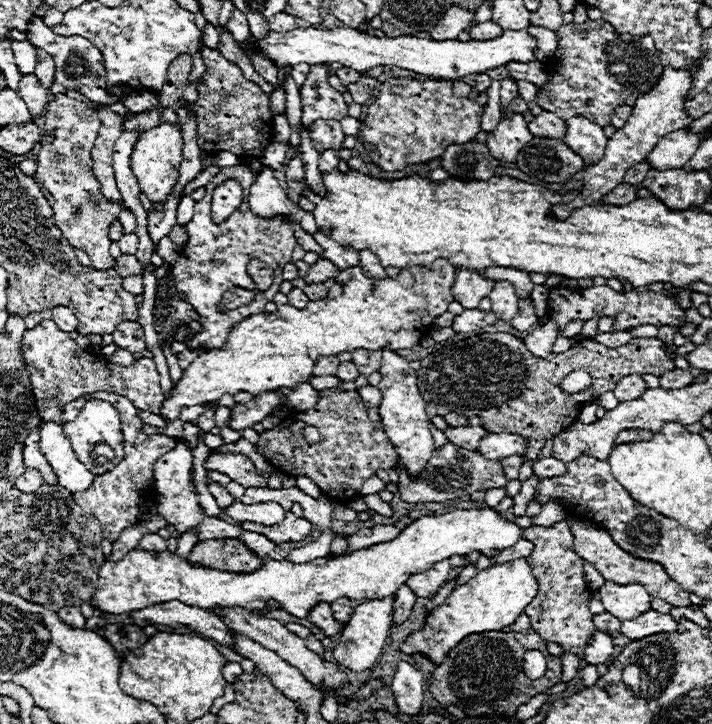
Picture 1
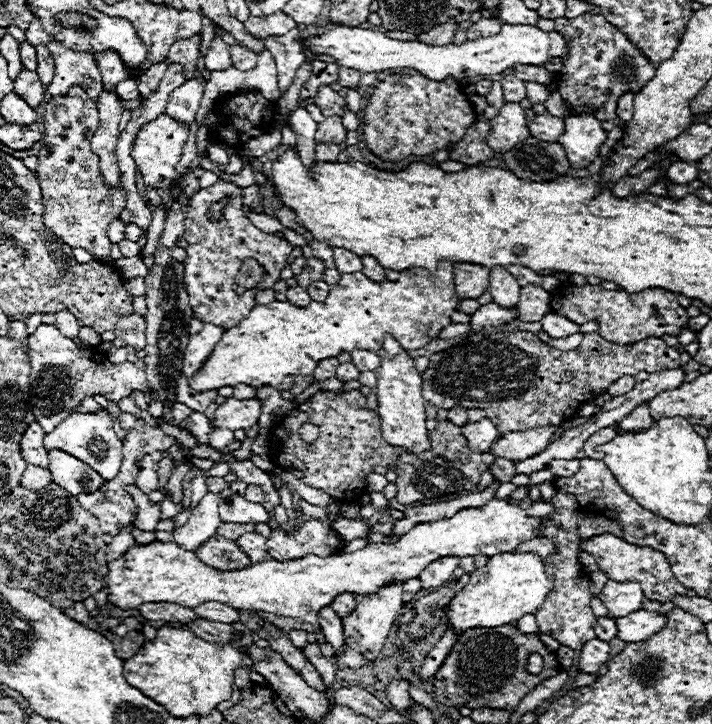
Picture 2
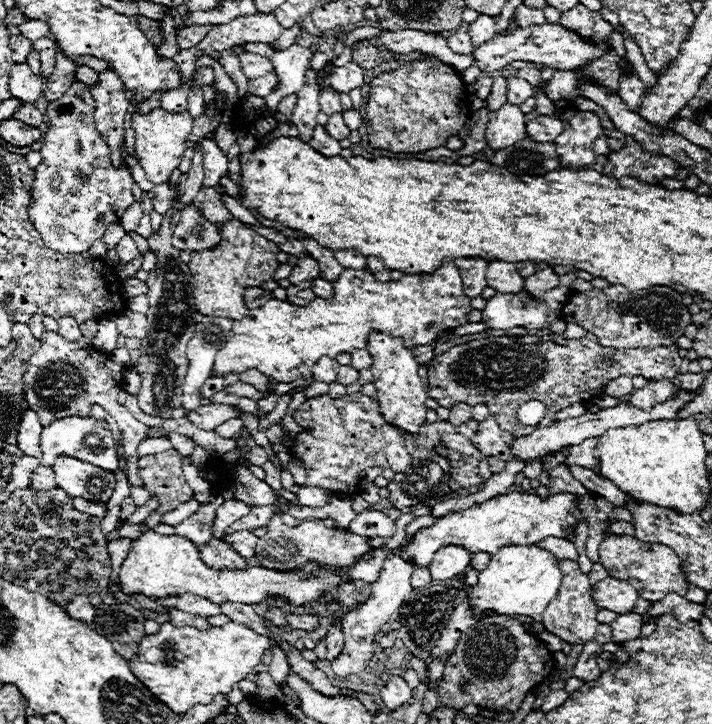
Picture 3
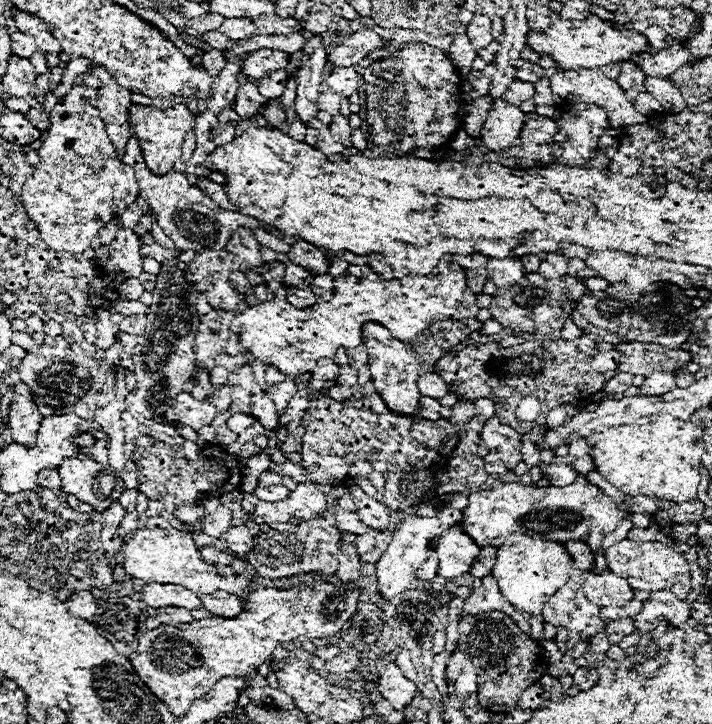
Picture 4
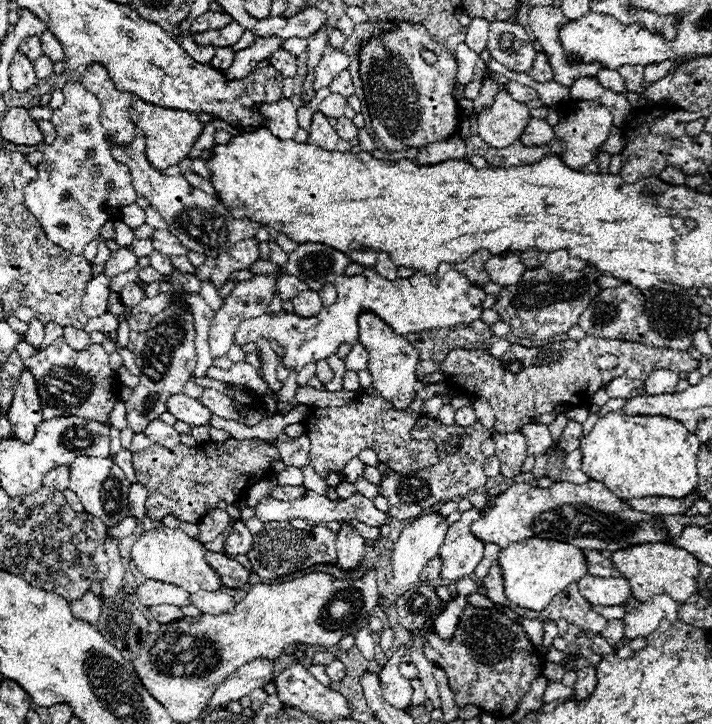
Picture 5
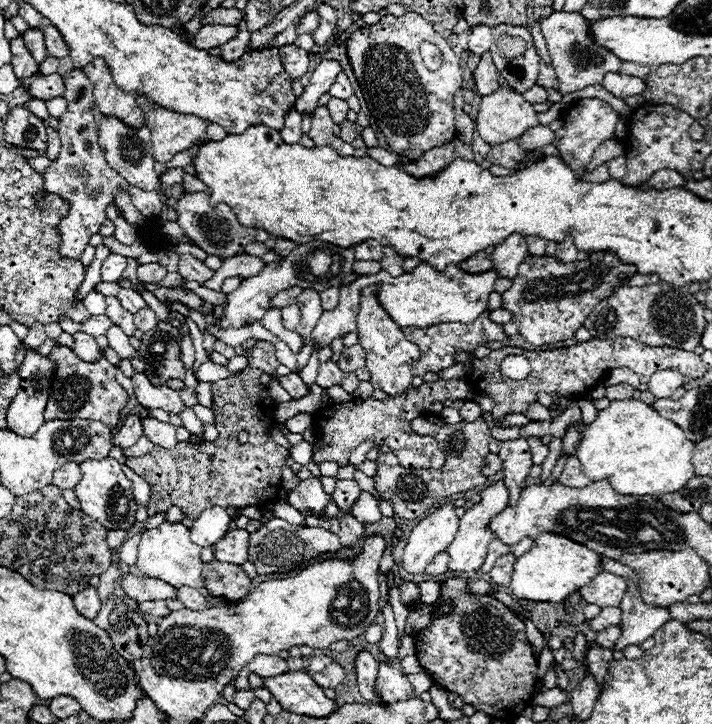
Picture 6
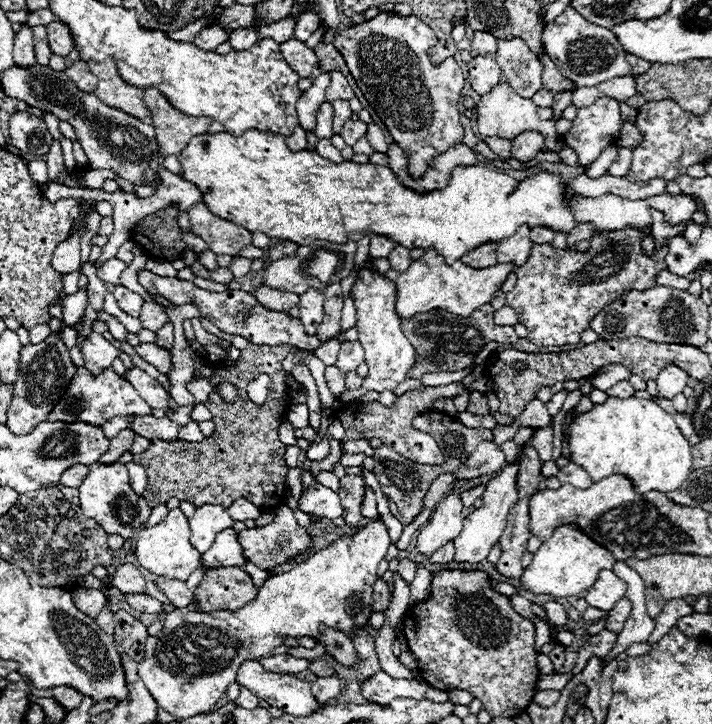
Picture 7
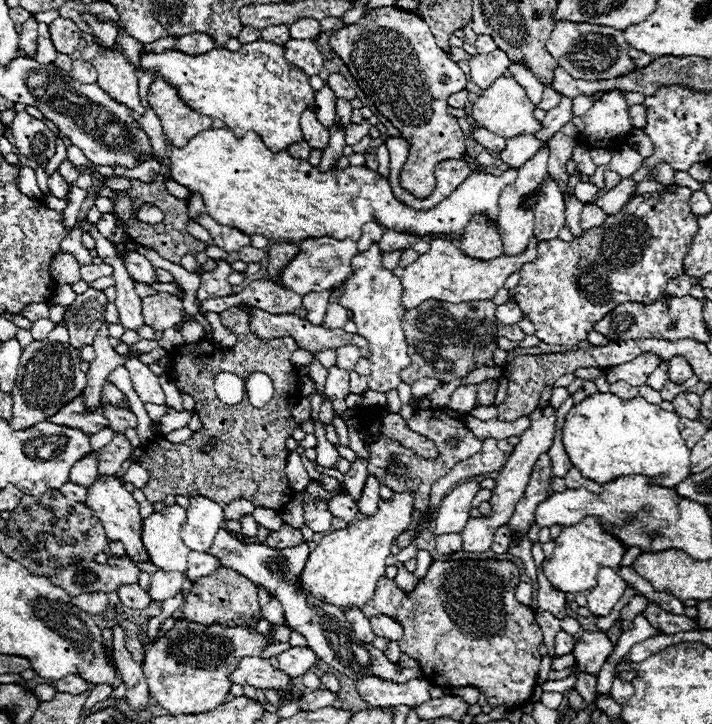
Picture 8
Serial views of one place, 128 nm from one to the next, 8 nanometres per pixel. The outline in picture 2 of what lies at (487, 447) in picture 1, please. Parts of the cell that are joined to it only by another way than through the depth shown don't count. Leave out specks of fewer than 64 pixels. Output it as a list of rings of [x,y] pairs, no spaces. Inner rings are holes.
[[[544,426],[544,428],[524,430],[524,432],[502,434],[496,442],[492,442],[490,454],[496,456],[496,458],[508,458],[508,460],[514,460],[514,462],[532,458],[548,446],[550,436],[554,432],[556,432],[556,428]]]

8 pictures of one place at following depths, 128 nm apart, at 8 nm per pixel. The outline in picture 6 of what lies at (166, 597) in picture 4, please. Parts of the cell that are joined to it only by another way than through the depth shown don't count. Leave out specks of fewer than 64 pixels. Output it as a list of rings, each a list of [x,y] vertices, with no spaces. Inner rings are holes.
[[[124,574],[122,588],[136,602],[176,598],[176,588],[162,582],[162,580],[156,580],[156,578],[140,578],[134,574]]]

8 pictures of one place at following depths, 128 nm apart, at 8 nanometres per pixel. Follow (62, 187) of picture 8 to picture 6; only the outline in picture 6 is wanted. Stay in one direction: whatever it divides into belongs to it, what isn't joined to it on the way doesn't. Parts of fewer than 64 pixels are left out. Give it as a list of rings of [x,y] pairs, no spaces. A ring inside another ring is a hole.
[[[46,126],[46,134],[48,134],[48,148],[46,148],[46,156],[52,160],[56,158],[56,154],[60,152],[60,136],[54,128]]]

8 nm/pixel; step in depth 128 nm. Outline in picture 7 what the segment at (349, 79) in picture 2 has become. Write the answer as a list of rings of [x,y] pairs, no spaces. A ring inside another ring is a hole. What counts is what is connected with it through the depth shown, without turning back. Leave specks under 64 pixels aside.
[[[332,72],[332,74],[330,74],[330,86],[328,86],[328,90],[326,90],[326,100],[328,100],[328,102],[332,102],[334,98],[350,100],[352,96],[354,96],[354,92],[352,92],[352,88],[348,86],[344,74]]]

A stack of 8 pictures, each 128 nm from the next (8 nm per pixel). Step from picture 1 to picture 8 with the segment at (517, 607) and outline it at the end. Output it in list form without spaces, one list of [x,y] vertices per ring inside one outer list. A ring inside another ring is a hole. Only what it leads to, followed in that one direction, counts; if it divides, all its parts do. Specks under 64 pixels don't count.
[[[584,518],[578,524],[564,528],[554,542],[556,542],[556,548],[554,548],[552,556],[542,562],[542,570],[548,578],[548,582],[564,594],[592,590],[596,586],[598,570],[604,566],[618,568],[620,560],[626,552],[620,546],[620,542],[616,542],[608,532],[600,530],[600,524],[596,518]]]

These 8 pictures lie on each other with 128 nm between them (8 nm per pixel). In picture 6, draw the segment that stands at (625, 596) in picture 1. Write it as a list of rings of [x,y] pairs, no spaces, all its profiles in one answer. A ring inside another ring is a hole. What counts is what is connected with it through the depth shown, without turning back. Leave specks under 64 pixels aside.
[[[600,572],[596,574],[588,586],[580,588],[580,596],[584,602],[588,604],[596,604],[600,608],[608,608],[608,606],[618,606],[624,592],[626,592],[626,580],[610,574],[610,572]]]

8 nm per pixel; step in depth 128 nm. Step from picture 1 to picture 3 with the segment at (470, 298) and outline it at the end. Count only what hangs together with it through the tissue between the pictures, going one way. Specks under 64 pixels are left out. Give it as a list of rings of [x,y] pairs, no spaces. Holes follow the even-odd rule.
[[[458,258],[458,260],[454,260],[454,264],[460,270],[462,284],[464,284],[464,294],[468,298],[480,296],[482,290],[488,286],[486,284],[488,262],[484,262],[482,258]]]

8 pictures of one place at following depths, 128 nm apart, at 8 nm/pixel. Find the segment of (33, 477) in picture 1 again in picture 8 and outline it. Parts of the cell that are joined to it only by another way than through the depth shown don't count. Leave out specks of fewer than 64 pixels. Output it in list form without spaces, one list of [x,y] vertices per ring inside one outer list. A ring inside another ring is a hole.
[[[92,452],[88,458],[82,458],[70,470],[70,482],[78,486],[90,486],[98,478],[98,454]]]

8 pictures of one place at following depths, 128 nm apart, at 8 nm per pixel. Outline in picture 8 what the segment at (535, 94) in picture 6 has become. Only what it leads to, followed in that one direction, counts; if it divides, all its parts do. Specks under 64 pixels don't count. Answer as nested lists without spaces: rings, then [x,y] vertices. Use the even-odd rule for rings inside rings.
[[[546,88],[546,90],[544,90],[544,96],[542,96],[542,100],[540,100],[538,106],[540,106],[542,110],[550,110],[552,106],[556,106],[556,104],[560,102],[560,98],[562,98],[562,96],[560,96],[558,92],[554,92],[552,88]]]

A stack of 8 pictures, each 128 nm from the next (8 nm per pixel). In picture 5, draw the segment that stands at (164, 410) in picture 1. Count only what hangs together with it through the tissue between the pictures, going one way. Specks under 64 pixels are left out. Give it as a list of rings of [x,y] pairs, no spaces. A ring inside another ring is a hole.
[[[440,264],[434,274],[412,274],[410,278],[396,278],[386,280],[380,274],[376,274],[374,268],[366,268],[358,276],[340,276],[334,282],[334,288],[338,292],[336,304],[322,308],[316,316],[302,318],[296,312],[280,312],[280,314],[260,314],[258,318],[240,322],[234,344],[244,346],[248,342],[254,342],[256,338],[276,340],[284,348],[282,364],[288,370],[300,370],[308,362],[326,360],[332,356],[338,346],[350,344],[354,346],[358,342],[358,322],[356,318],[360,312],[372,312],[380,316],[396,334],[412,334],[432,328],[452,328],[460,324],[468,324],[480,318],[482,314],[482,300],[484,292],[482,288],[472,286],[464,274],[454,270],[450,264]]]

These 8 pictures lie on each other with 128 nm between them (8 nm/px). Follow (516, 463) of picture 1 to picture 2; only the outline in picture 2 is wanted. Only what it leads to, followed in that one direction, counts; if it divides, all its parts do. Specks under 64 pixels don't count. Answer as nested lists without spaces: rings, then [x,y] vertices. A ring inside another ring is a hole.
[[[496,458],[494,464],[490,468],[490,472],[494,478],[501,483],[511,481],[515,476],[515,463],[505,458]]]

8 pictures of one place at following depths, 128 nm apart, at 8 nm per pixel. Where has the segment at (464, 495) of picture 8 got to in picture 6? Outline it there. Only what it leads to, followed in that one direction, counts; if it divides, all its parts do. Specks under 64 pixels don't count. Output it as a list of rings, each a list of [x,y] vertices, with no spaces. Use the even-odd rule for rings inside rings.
[[[452,504],[426,514],[410,532],[402,556],[402,570],[408,574],[422,574],[438,552],[444,552],[458,530],[458,516]]]

